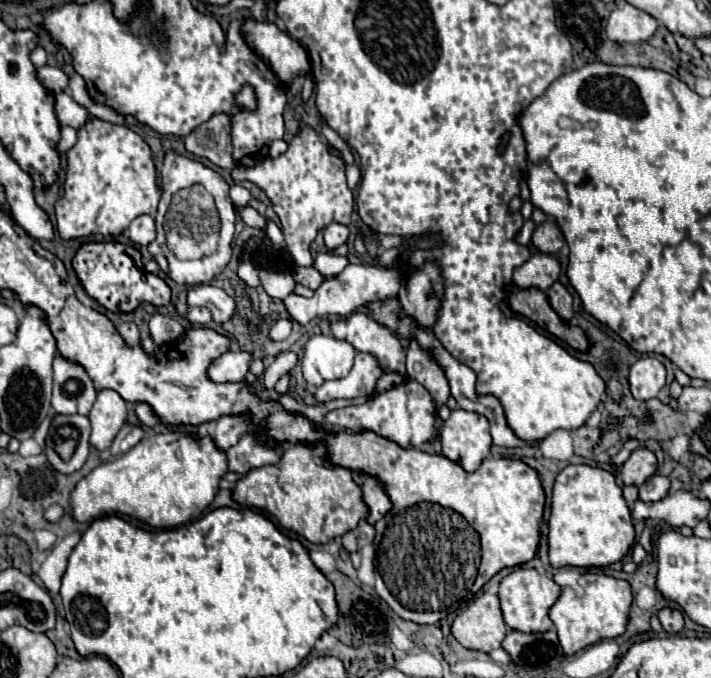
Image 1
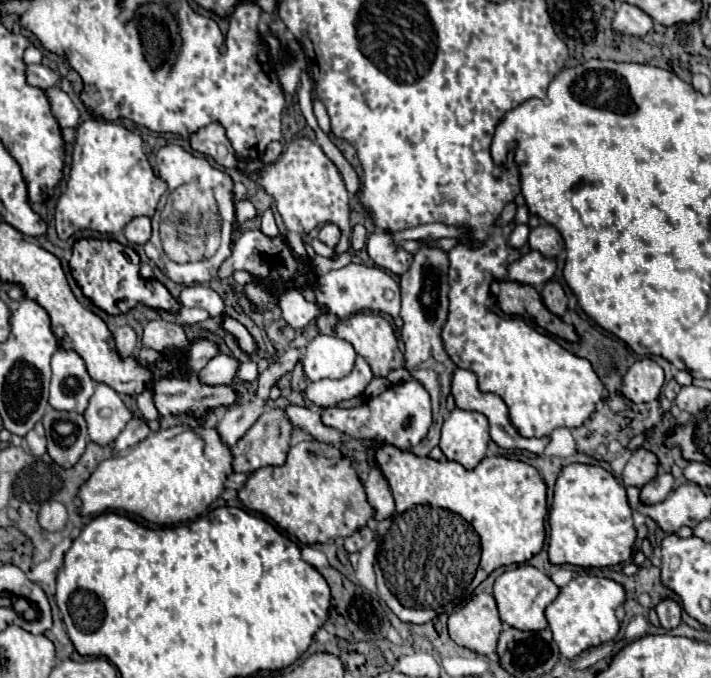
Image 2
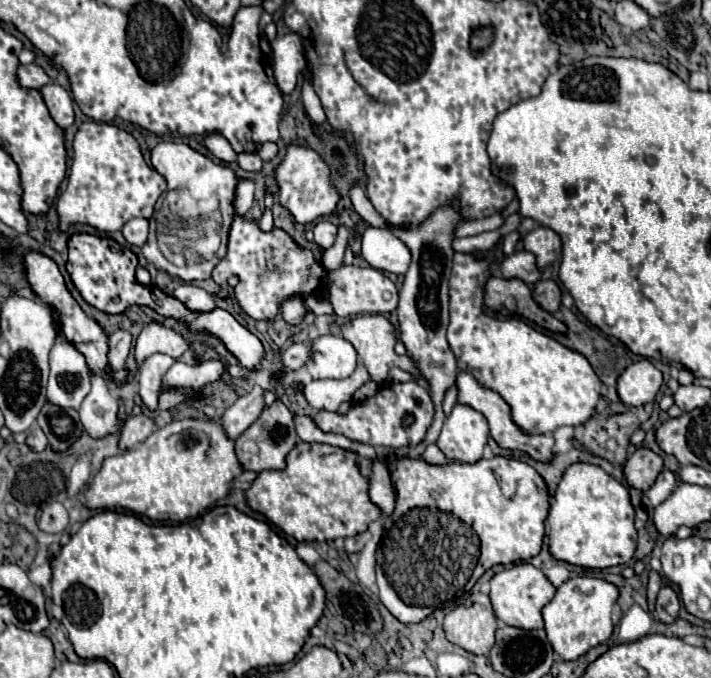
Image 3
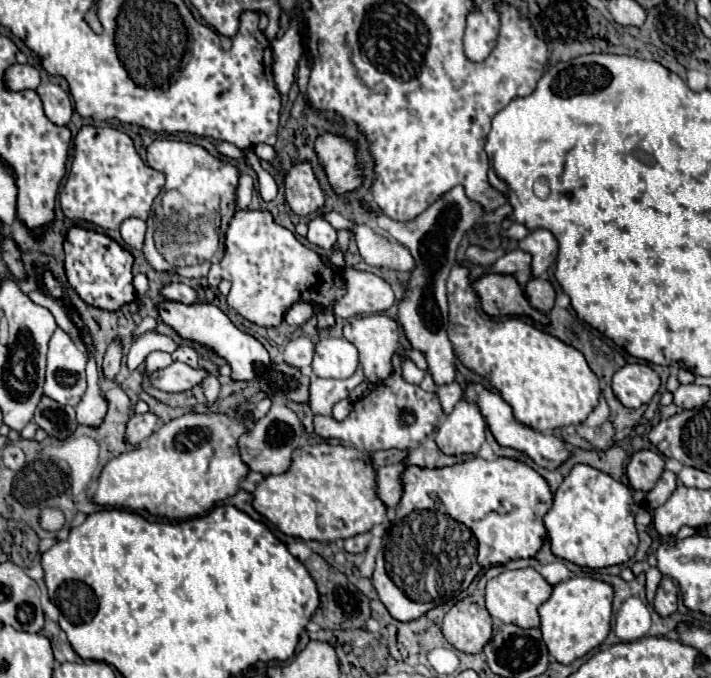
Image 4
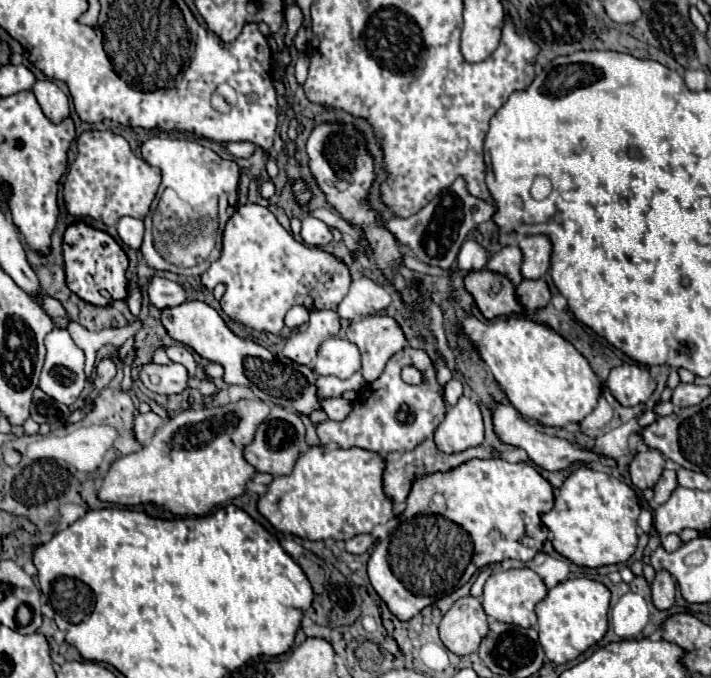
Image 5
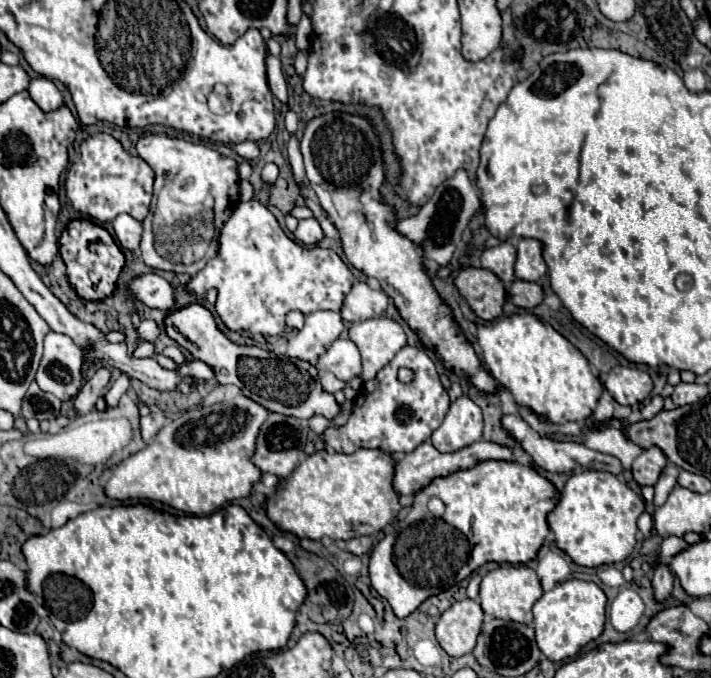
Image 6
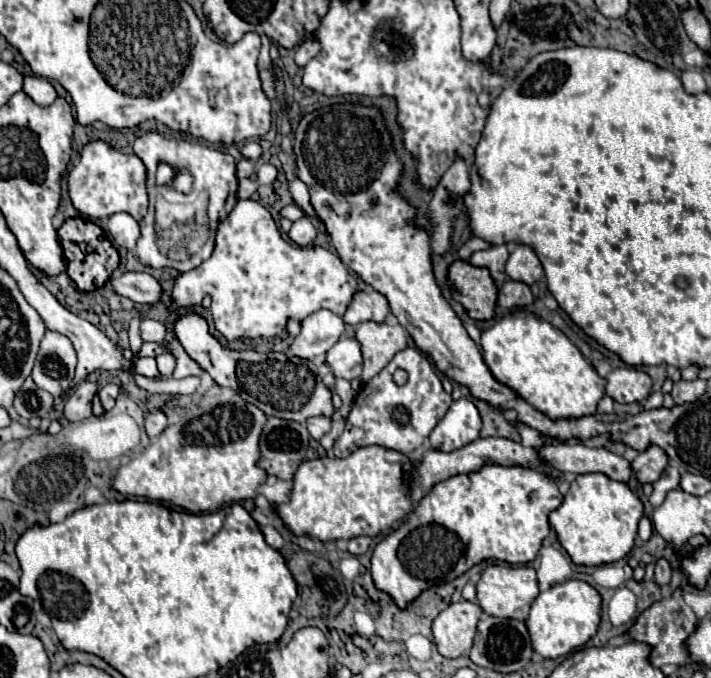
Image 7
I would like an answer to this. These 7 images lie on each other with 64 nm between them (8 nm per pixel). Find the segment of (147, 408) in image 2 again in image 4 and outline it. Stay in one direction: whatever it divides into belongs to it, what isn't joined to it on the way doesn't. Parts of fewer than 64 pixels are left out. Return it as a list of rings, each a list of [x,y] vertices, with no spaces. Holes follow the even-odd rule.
[[[152,352],[148,358],[146,358],[146,370],[144,370],[144,382],[148,384],[150,382],[150,376],[166,366],[172,364],[172,356],[166,354],[166,352]]]

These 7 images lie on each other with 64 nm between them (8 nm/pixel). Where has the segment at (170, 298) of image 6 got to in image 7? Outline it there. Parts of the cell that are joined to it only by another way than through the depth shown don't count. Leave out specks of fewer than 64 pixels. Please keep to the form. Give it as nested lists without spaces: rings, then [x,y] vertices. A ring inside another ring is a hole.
[[[126,272],[120,278],[110,278],[116,294],[122,294],[138,304],[156,304],[162,298],[162,284],[146,272]]]

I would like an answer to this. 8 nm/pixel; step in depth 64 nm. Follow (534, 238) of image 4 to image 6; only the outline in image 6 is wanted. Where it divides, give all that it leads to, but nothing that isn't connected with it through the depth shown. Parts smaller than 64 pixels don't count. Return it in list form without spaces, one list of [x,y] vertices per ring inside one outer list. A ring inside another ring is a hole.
[[[520,238],[516,242],[516,266],[514,272],[520,280],[528,280],[528,282],[536,282],[546,274],[546,264],[542,258],[542,250],[544,246],[540,244],[540,240],[528,240],[528,238]]]

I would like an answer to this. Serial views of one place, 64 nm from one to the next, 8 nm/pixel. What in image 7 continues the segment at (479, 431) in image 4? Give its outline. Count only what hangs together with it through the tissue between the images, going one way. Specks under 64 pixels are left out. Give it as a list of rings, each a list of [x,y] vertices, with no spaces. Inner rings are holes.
[[[468,398],[454,400],[446,416],[430,434],[430,444],[434,450],[452,452],[480,438],[482,420],[478,408]]]

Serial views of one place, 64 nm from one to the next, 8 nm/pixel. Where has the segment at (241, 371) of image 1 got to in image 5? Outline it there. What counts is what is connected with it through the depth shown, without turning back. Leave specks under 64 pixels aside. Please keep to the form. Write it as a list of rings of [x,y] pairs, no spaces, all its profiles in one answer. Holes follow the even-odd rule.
[[[148,364],[140,370],[140,380],[144,386],[158,394],[180,394],[188,388],[188,370],[182,364]]]

